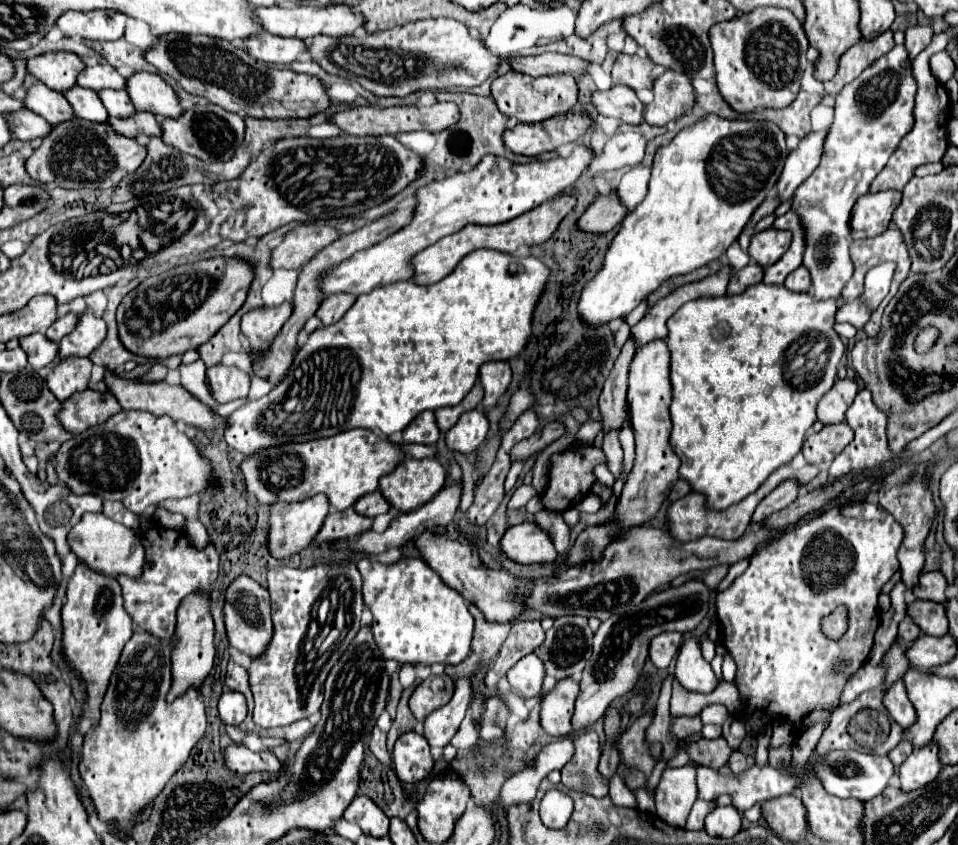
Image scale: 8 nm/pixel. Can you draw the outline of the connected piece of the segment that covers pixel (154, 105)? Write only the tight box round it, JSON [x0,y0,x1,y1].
[127,72,185,118]

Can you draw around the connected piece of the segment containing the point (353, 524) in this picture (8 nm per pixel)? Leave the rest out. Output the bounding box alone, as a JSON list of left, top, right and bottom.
[315,508,373,546]

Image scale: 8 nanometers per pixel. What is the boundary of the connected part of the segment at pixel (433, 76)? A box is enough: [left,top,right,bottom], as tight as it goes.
[309,18,501,98]

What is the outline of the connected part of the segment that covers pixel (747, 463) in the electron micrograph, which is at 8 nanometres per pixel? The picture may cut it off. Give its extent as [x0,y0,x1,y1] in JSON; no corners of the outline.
[667,282,845,510]

